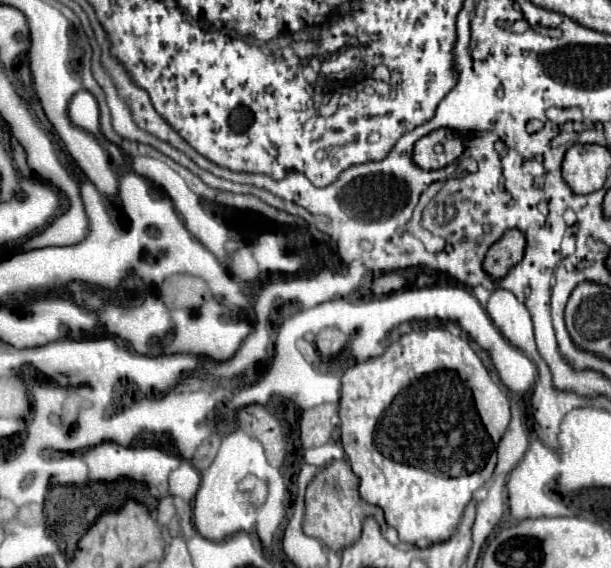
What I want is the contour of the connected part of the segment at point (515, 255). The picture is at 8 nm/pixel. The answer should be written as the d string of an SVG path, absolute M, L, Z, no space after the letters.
M517 228L513 230L507 230L487 252L485 256L485 262L483 262L483 268L485 272L493 278L493 280L499 280L503 278L515 264L519 264L525 256L525 246L527 246L527 240L525 240L525 234Z

